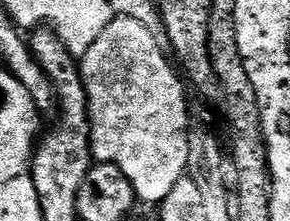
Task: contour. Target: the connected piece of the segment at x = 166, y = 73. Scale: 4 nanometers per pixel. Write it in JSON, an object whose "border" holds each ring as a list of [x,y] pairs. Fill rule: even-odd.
{"border":[[[114,18],[96,37],[92,49],[81,56],[82,83],[86,87],[86,114],[90,125],[90,153],[97,162],[114,163],[128,177],[135,196],[160,205],[187,174],[190,115],[186,112],[186,91],[179,72],[167,52],[156,45],[152,33],[135,19]]]}

